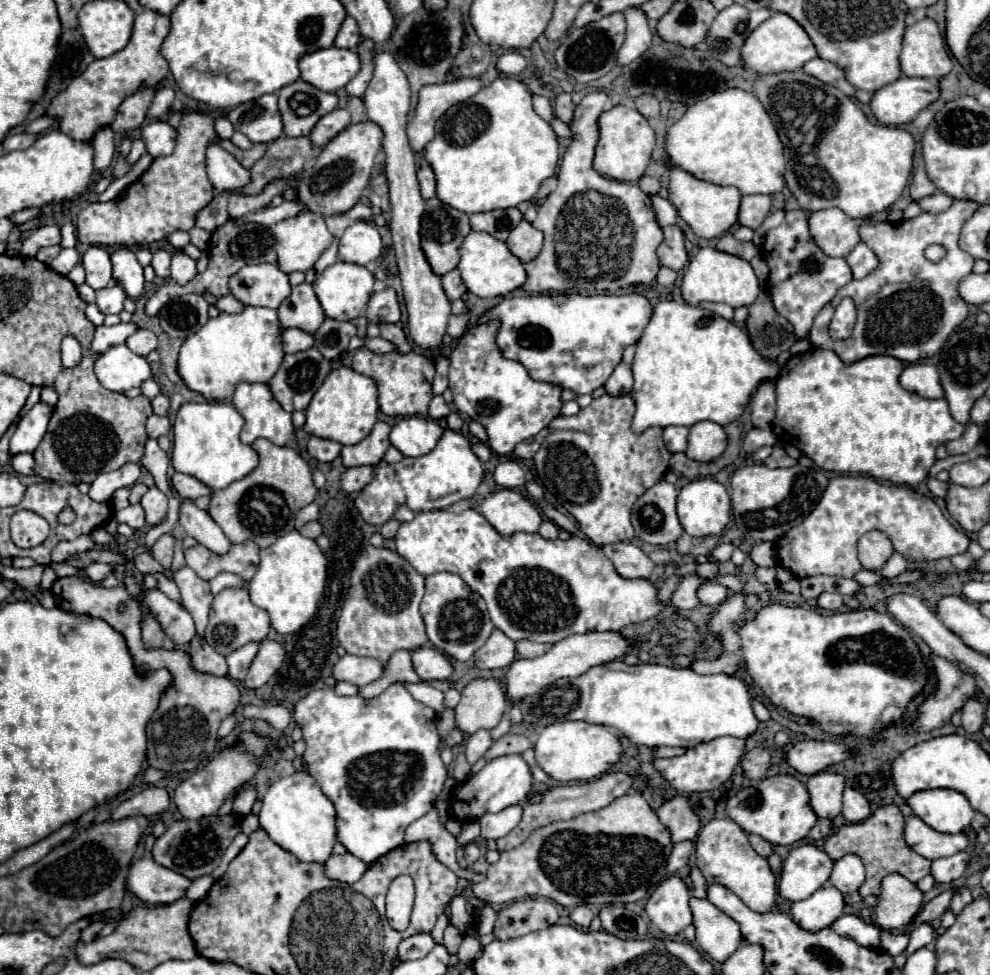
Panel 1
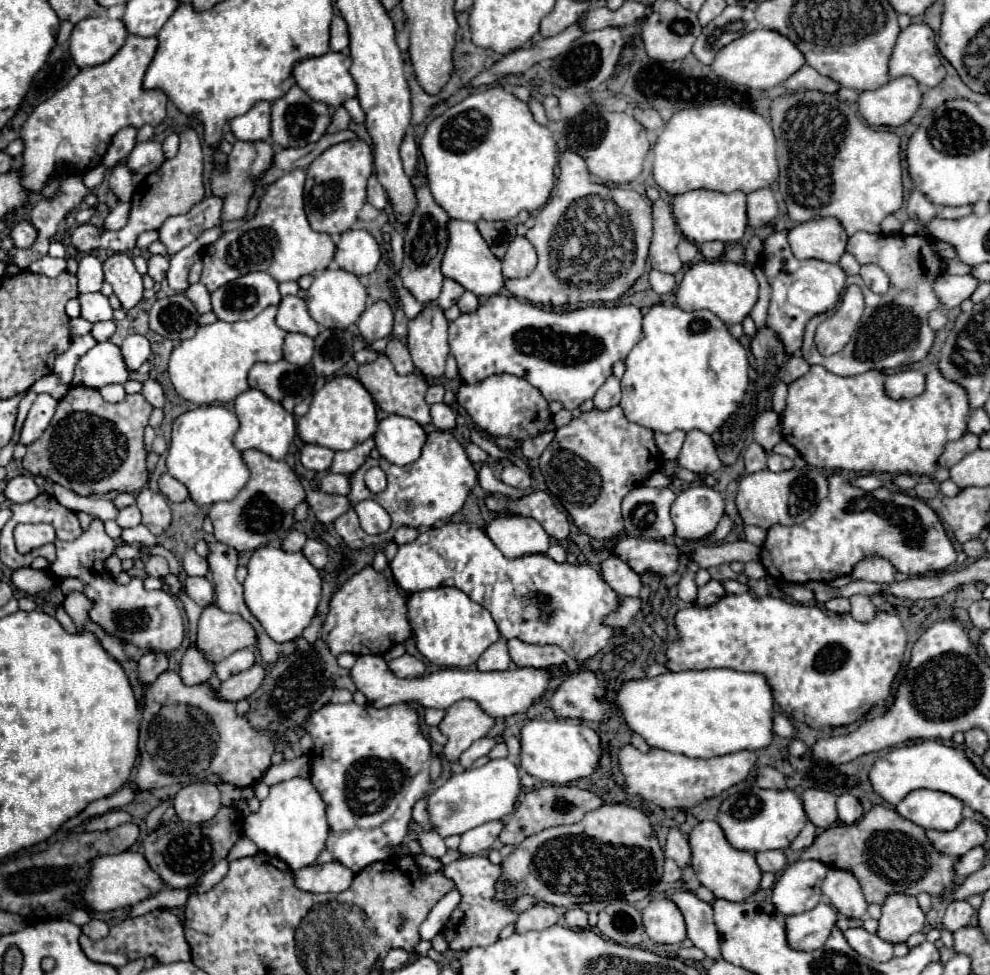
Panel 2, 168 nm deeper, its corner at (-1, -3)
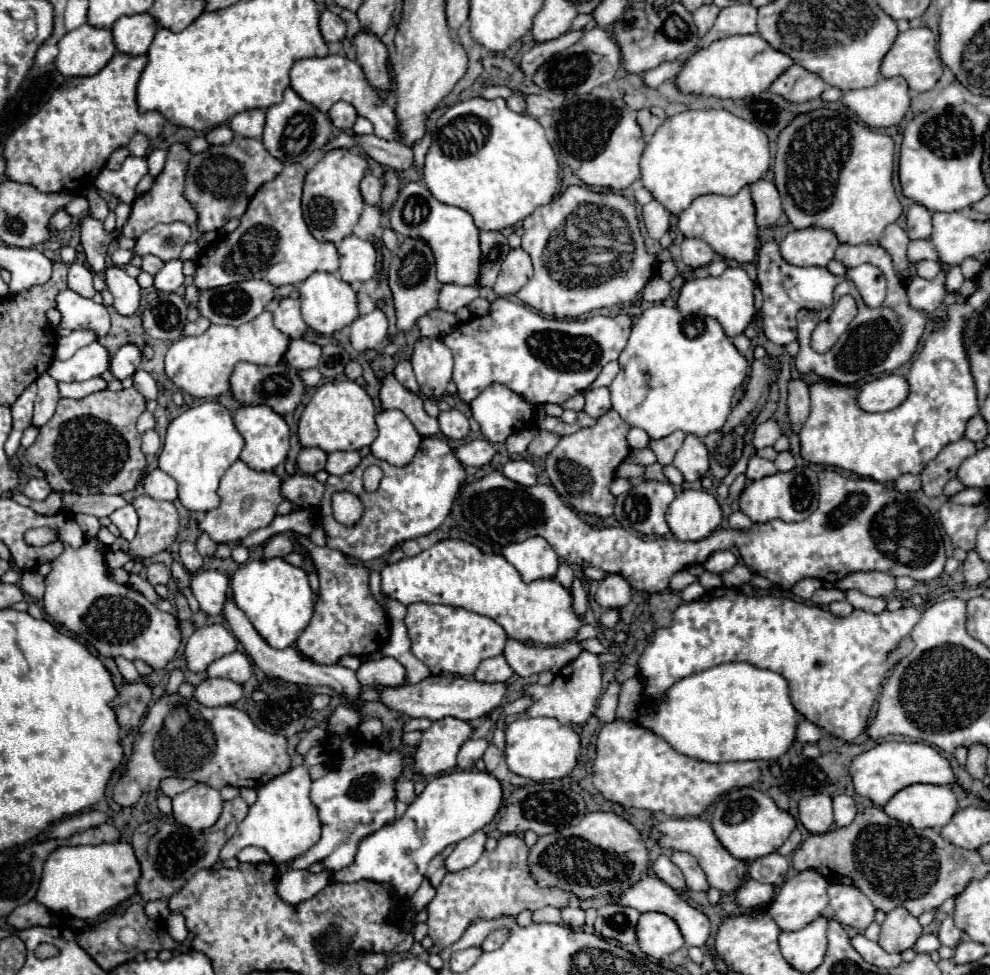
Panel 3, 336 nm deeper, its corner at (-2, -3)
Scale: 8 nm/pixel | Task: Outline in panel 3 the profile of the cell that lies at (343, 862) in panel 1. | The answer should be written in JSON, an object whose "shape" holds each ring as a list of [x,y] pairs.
{"shape":[[[287,869],[279,877],[277,893],[285,903],[297,905],[301,901],[311,899],[319,891],[323,891],[329,883],[333,883],[333,873],[331,871],[311,873],[307,869]]]}

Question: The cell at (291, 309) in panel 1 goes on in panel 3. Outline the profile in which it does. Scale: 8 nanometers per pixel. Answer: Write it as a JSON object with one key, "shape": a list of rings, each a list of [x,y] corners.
{"shape":[[[291,297],[283,299],[273,313],[273,321],[275,321],[275,327],[281,333],[289,335],[291,339],[299,339],[307,331],[307,323],[301,317],[299,299],[291,299]]]}

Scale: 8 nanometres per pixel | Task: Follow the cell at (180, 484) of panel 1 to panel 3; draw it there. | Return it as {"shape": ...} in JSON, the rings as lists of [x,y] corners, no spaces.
{"shape":[[[155,469],[143,479],[145,495],[153,499],[163,499],[163,501],[175,501],[179,497],[177,493],[177,481],[169,475],[165,475],[161,469]]]}

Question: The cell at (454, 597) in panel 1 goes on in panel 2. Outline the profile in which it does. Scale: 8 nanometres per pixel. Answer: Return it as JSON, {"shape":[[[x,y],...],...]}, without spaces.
{"shape":[[[454,587],[412,593],[408,597],[408,621],[418,653],[438,667],[470,667],[492,643],[502,639],[492,615]]]}

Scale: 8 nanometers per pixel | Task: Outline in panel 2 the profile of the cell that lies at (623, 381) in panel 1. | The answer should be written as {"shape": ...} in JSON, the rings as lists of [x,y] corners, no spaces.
{"shape":[[[608,377],[606,383],[594,395],[594,407],[600,411],[612,409],[620,401],[620,381],[616,377]]]}

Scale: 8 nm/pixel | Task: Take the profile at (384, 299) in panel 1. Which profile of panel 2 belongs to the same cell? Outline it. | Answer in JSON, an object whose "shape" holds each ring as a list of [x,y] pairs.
{"shape":[[[378,301],[374,305],[370,305],[358,319],[358,331],[360,335],[372,343],[376,339],[382,337],[390,337],[392,333],[392,323],[394,323],[394,315],[392,309],[388,307],[386,301]]]}

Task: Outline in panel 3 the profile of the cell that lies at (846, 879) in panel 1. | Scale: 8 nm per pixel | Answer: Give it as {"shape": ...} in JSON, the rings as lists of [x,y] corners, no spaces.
{"shape":[[[831,883],[827,893],[829,893],[829,905],[841,925],[865,931],[867,925],[873,921],[875,907],[861,891],[857,891],[857,887]]]}

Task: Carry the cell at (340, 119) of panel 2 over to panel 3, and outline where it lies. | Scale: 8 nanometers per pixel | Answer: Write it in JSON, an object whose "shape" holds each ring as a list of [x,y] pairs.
{"shape":[[[339,101],[335,103],[331,109],[329,109],[329,117],[331,117],[331,123],[337,127],[337,129],[351,129],[355,119],[357,119],[357,111],[353,105],[345,103],[345,101]]]}

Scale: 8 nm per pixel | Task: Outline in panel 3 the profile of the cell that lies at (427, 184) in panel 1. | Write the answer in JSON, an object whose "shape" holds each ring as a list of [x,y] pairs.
{"shape":[[[327,55],[323,59],[299,59],[293,67],[291,67],[291,87],[293,91],[305,99],[307,103],[313,103],[317,109],[321,111],[329,111],[329,107],[337,101],[347,101],[355,107],[355,111],[361,117],[367,117],[373,127],[375,133],[387,141],[401,141],[401,131],[399,131],[399,119],[393,111],[393,107],[389,103],[383,103],[377,93],[369,87],[361,67],[343,55]]]}

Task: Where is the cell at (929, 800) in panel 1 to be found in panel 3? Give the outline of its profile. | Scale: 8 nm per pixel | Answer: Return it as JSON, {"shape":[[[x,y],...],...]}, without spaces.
{"shape":[[[909,785],[901,789],[885,807],[885,813],[915,829],[943,827],[957,813],[957,797],[951,787]]]}

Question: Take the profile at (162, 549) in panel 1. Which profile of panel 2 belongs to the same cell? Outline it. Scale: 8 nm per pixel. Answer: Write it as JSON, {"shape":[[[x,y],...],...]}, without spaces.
{"shape":[[[152,555],[146,559],[146,573],[150,577],[166,577],[168,575],[168,561],[164,557],[158,557],[158,555]]]}

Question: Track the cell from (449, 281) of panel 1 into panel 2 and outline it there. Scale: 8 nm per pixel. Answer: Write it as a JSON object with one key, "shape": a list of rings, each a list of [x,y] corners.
{"shape":[[[444,279],[444,287],[442,287],[440,297],[436,299],[436,305],[438,305],[440,309],[448,309],[448,307],[452,307],[452,305],[458,303],[458,299],[462,297],[464,291],[466,291],[466,289],[464,289],[460,283],[456,283],[456,281],[452,281],[452,279]]]}

